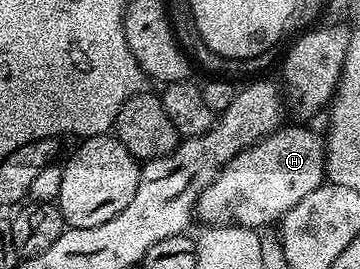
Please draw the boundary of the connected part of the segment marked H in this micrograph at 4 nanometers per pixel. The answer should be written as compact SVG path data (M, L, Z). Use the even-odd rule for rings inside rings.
M295 124L278 128L273 134L269 134L265 139L259 140L253 146L241 150L231 161L223 167L217 174L217 178L201 194L201 198L195 203L195 216L203 219L204 225L213 224L236 224L246 228L263 230L266 224L274 225L283 219L283 215L305 194L313 194L325 182L327 174L327 145L324 137L319 136L311 128L302 128Z

